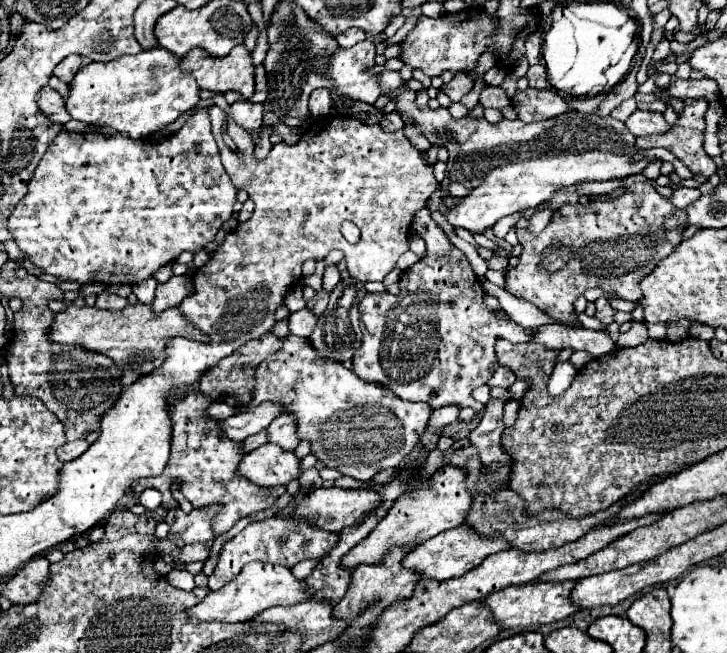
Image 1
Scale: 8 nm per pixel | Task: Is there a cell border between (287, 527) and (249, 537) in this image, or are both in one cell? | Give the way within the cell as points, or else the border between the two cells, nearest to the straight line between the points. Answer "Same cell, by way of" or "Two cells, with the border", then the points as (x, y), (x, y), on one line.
Same cell, by way of (268, 531)

